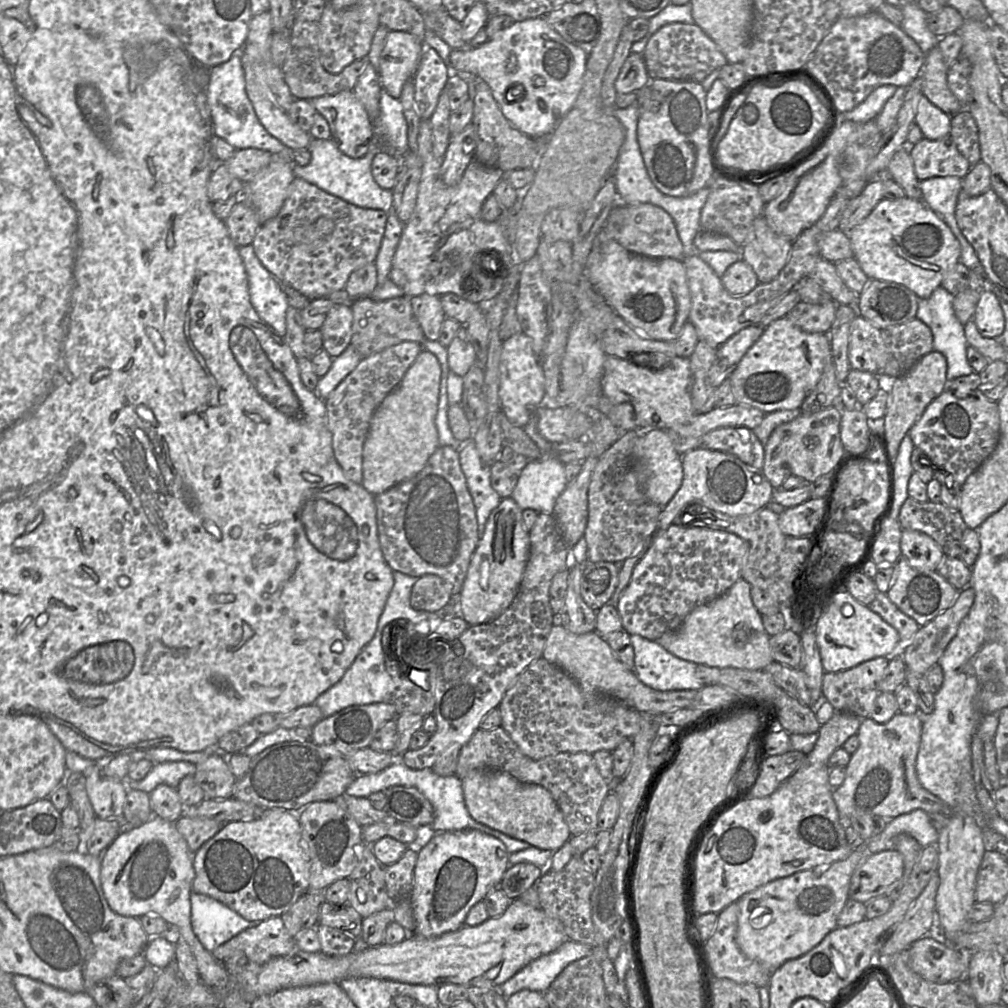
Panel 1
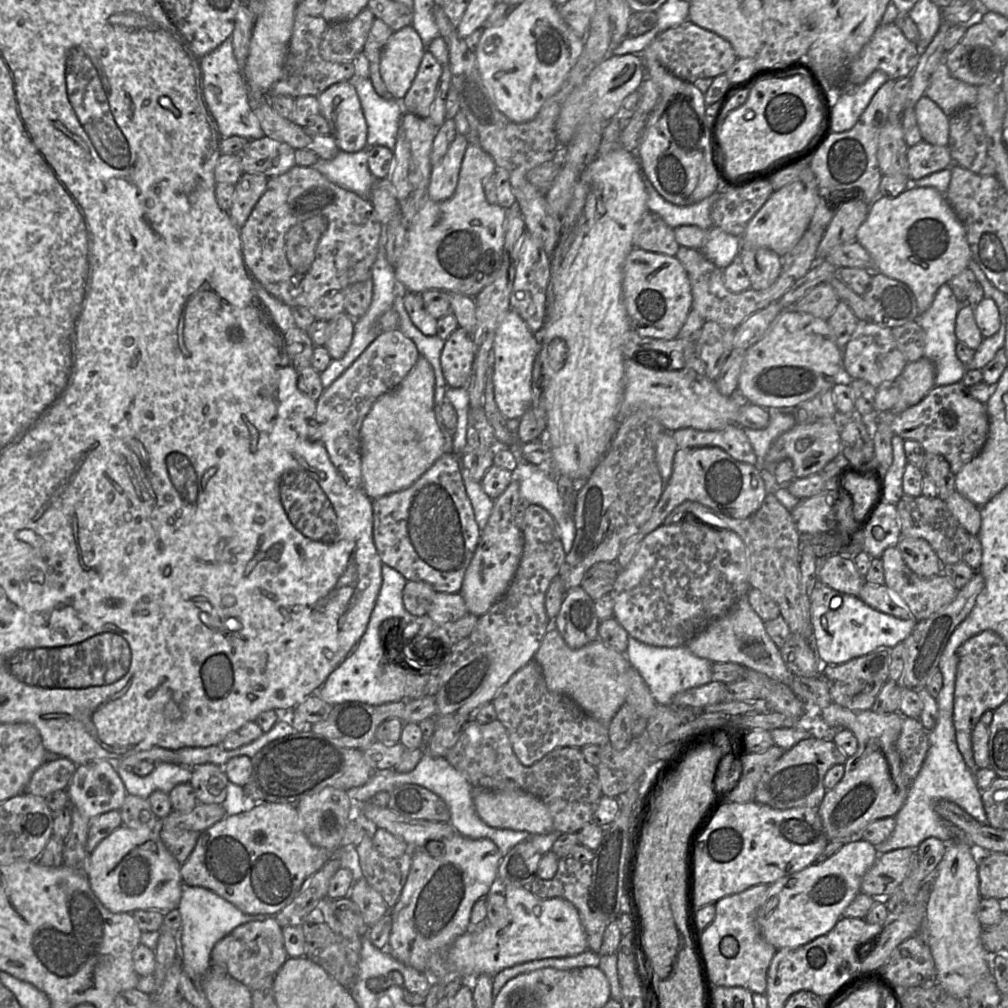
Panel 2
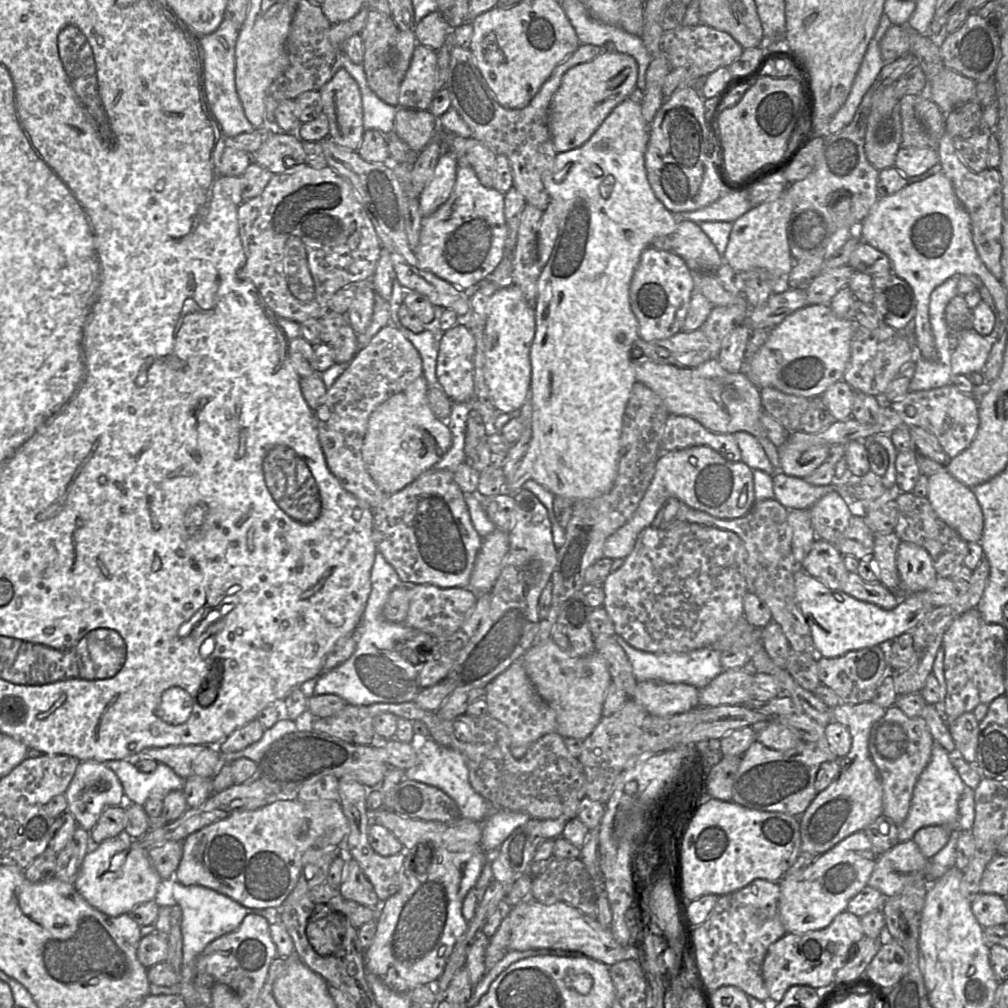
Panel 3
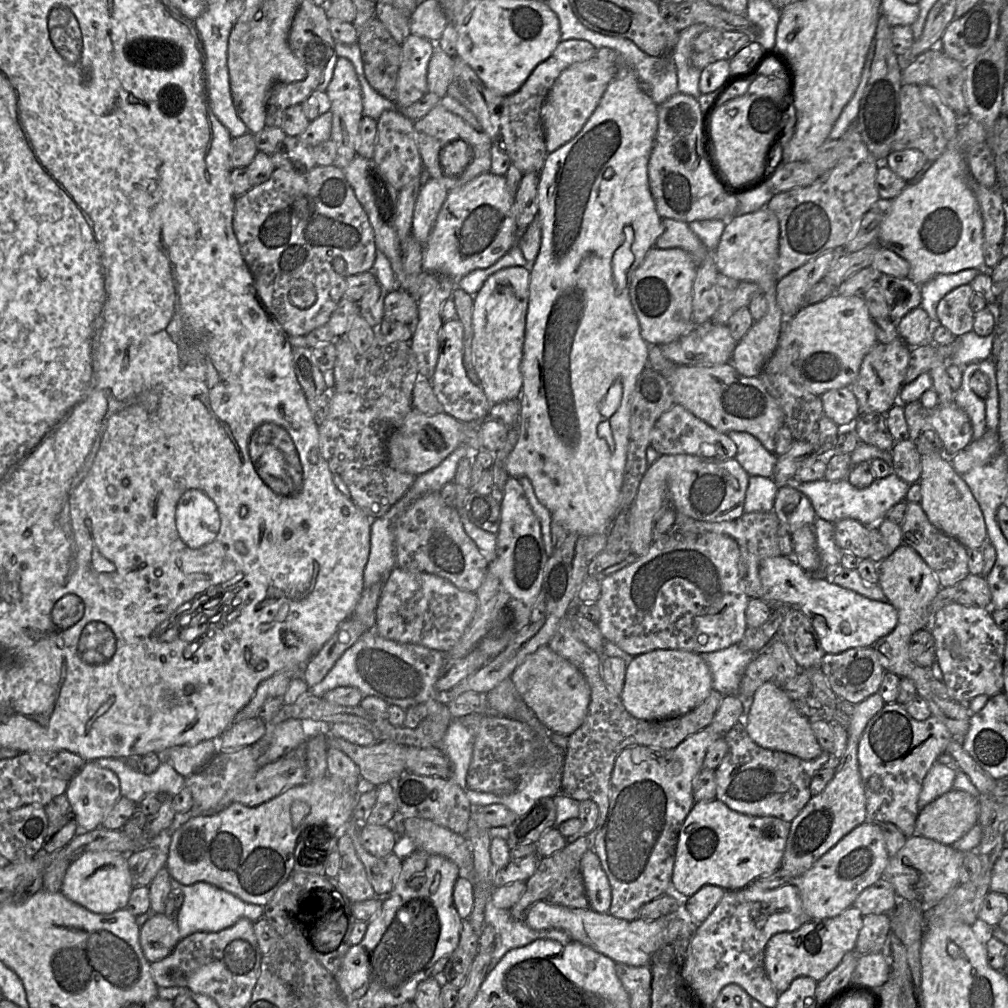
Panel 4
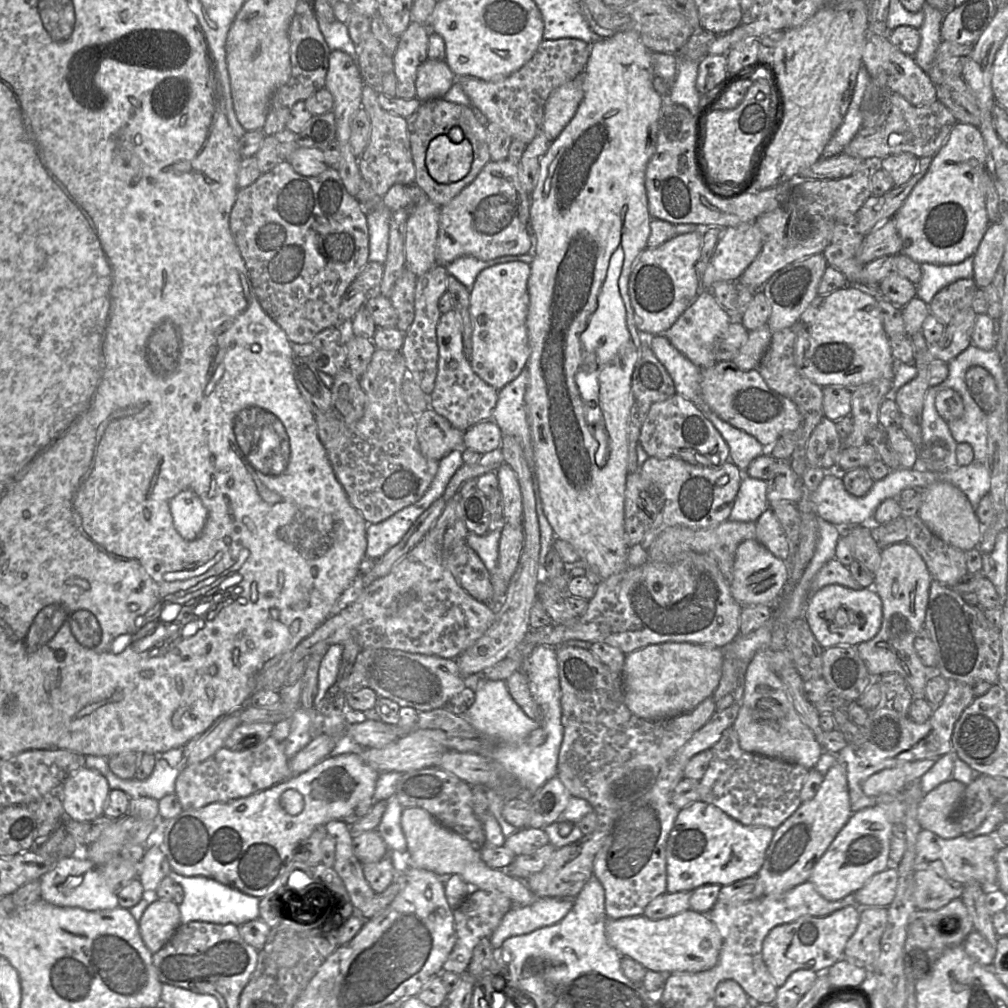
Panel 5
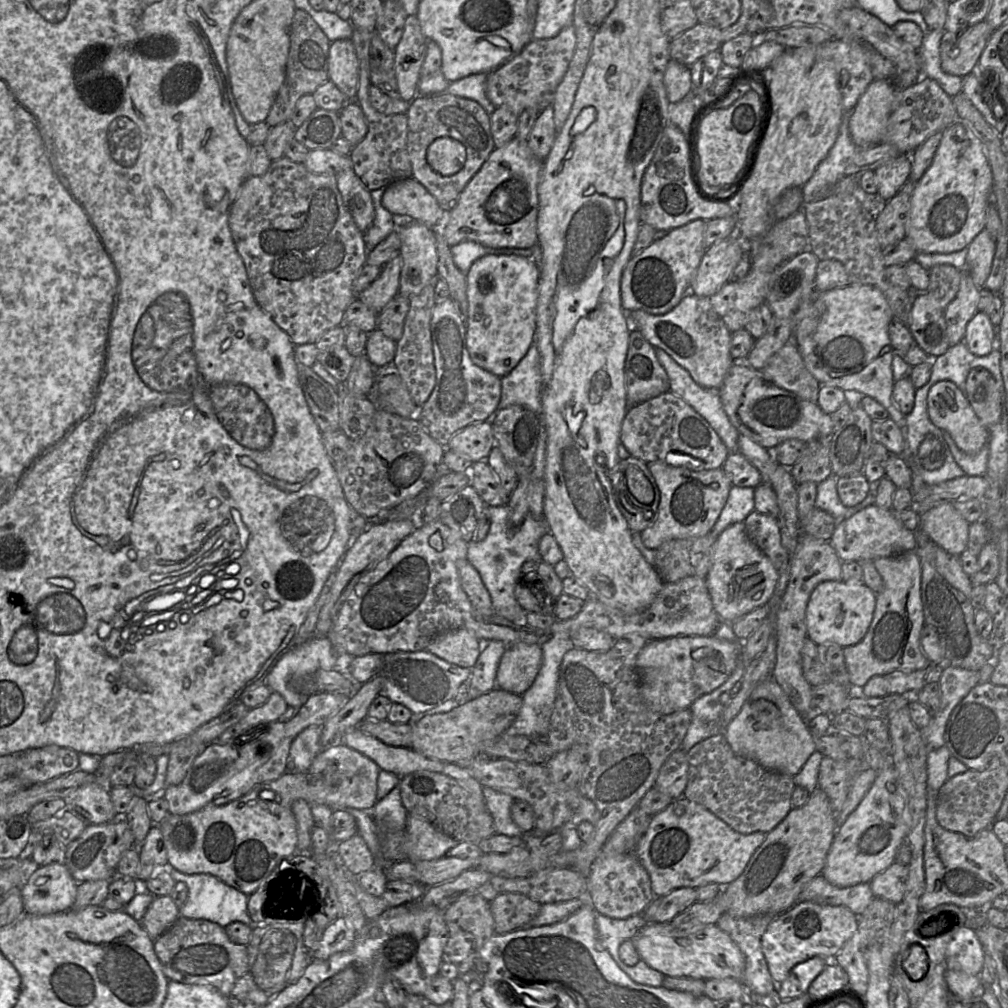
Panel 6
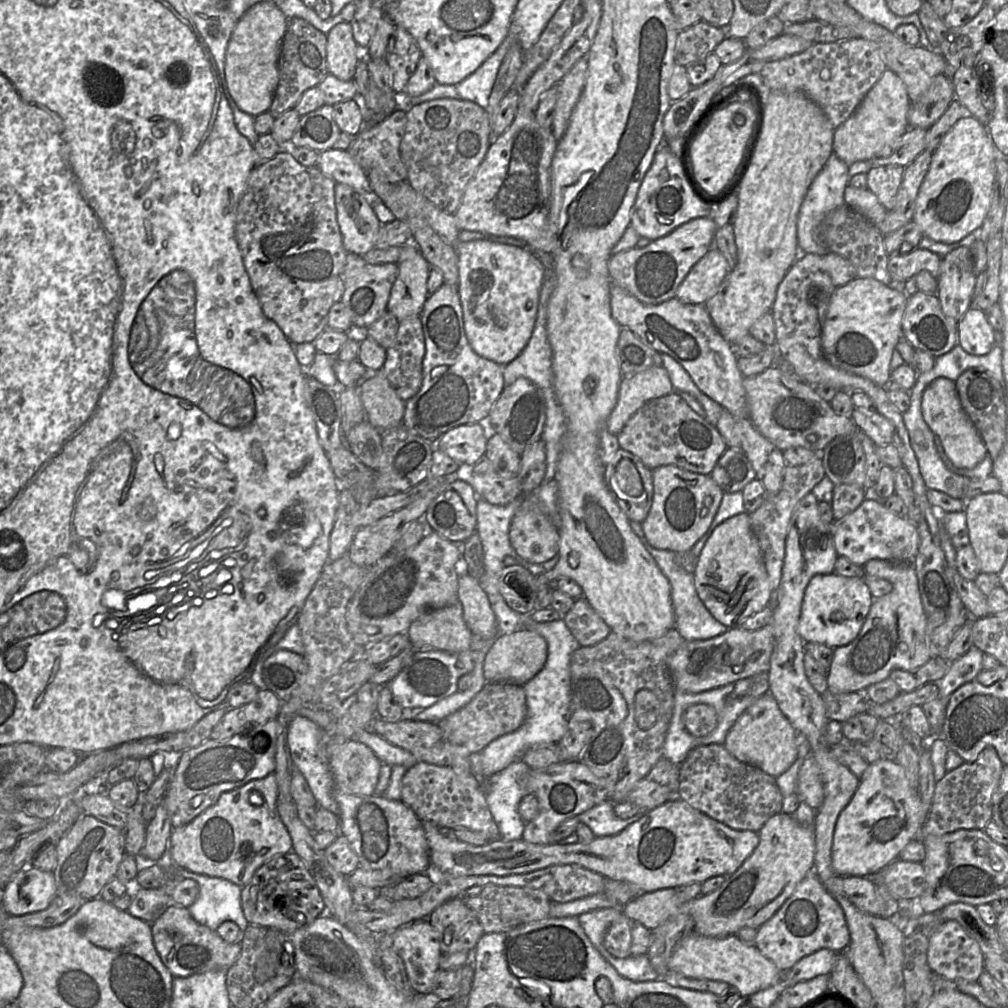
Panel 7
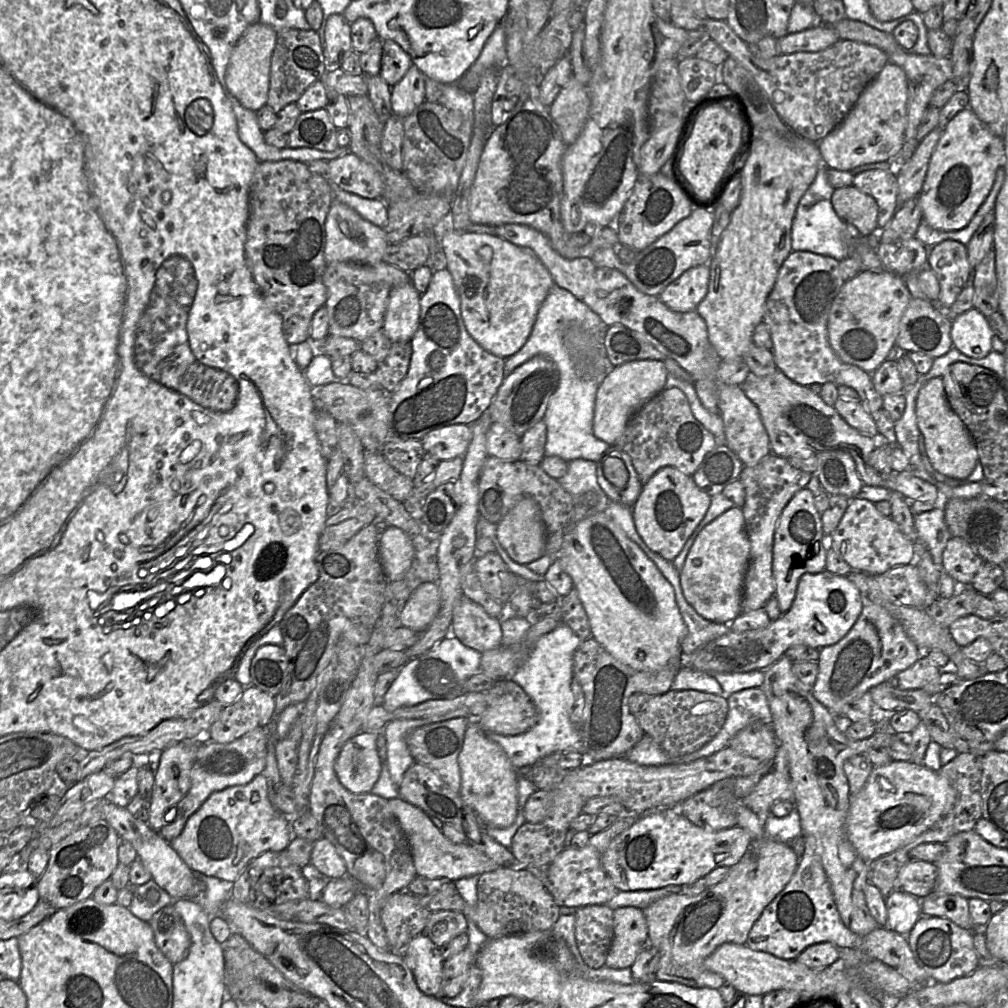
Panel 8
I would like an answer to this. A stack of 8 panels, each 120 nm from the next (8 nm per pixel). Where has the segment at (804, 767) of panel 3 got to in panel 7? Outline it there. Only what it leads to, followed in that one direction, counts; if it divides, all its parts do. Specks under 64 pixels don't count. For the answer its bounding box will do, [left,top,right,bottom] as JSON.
[678,744,783,832]

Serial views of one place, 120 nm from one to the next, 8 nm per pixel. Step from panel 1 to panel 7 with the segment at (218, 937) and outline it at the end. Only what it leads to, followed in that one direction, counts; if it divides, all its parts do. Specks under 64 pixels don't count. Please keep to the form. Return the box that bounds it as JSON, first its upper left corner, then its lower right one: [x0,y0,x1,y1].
[173,867,250,932]

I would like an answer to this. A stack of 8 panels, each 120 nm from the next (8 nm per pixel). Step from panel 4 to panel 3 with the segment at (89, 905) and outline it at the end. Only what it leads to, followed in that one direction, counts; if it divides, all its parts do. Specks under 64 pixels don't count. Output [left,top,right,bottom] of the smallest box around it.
[74,833,161,917]

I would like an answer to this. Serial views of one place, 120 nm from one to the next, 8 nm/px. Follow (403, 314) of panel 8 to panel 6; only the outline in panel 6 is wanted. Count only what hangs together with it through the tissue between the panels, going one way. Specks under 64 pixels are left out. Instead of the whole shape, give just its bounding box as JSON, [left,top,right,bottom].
[397,221,439,297]

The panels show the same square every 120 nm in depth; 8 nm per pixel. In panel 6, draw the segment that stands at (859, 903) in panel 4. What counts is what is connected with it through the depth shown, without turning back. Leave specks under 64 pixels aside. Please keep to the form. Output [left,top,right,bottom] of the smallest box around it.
[870,861,908,904]

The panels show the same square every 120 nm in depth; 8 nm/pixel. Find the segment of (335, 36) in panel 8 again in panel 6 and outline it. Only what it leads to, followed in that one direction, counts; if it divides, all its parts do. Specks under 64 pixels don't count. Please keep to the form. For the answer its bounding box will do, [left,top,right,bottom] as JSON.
[328,39,359,102]

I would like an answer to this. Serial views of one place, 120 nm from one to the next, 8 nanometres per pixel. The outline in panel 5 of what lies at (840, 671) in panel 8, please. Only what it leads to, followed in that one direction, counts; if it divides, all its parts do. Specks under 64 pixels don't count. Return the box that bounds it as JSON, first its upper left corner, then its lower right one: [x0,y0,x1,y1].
[856,542,932,697]

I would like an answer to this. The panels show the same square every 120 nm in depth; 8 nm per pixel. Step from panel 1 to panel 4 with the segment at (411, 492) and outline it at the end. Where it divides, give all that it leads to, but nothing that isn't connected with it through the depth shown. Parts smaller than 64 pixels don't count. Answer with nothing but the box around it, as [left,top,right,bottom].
[393,492,492,592]

